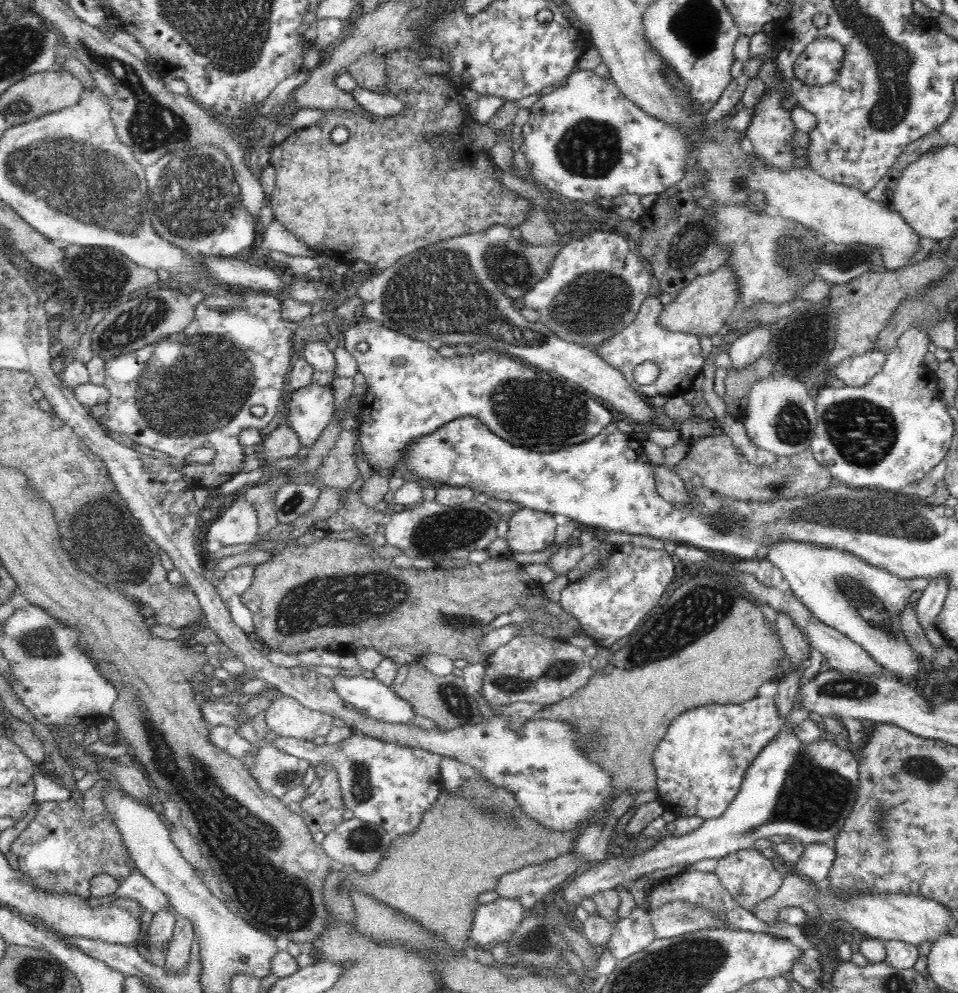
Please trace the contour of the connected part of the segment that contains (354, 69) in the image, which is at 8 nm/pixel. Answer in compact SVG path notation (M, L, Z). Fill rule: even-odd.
M366 54L358 62L350 65L347 70L356 79L357 86L366 88L378 94L389 94L387 87L387 72L384 56Z

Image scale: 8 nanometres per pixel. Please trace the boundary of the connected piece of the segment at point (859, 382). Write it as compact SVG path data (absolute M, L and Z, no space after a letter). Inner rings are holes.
M866 351L864 354L843 360L836 368L834 377L840 378L848 387L860 388L884 366L884 351Z

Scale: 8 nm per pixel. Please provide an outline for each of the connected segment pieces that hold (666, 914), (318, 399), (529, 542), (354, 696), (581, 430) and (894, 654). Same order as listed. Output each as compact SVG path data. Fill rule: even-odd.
M678 901L666 904L649 914L656 939L683 936L704 928L725 927L713 914Z
M308 384L292 394L284 424L296 432L301 447L312 447L334 420L334 384Z
M522 507L507 519L509 532L506 538L513 552L545 550L556 540L558 525L550 512Z
M339 674L332 680L338 697L370 718L402 724L412 720L415 715L410 703L377 679Z
M368 318L357 319L357 323L352 326L346 324L343 335L344 347L355 358L357 370L364 375L368 385L363 398L363 410L358 418L359 441L372 463L372 469L377 472L398 469L399 466L395 465L403 458L406 446L416 438L466 416L479 419L493 434L508 444L544 453L564 451L568 446L591 440L613 422L612 414L598 399L594 400L593 396L583 390L578 392L570 384L560 382L558 378L548 376L545 372L536 372L537 369L532 366L498 356L498 352L493 349L446 358L425 341ZM360 342L368 344L366 352L358 350Z
M786 537L768 544L764 558L772 561L772 564L783 572L785 585L816 618L859 644L888 675L900 679L912 679L914 675L918 675L920 662L906 641L904 633L900 631L900 612L908 604L912 592L923 590L928 586L928 579L901 579L883 568L868 564L851 552L823 544L794 541Z

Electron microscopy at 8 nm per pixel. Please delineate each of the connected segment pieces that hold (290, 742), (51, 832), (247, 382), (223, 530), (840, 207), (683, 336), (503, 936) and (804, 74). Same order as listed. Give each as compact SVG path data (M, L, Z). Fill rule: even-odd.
M352 734L335 745L314 745L311 741L295 739L290 737L276 736L271 742L274 747L282 752L308 760L313 768L321 764L327 768L335 768L339 776L341 795L347 808L353 810L356 818L365 823L376 823L387 832L397 836L414 832L422 820L422 812L426 812L440 794L443 779L440 774L439 764L442 755L424 750L419 746L410 744L394 744L391 741L367 737L364 734Z
M98 781L91 789L84 792L83 809L80 809L78 805L74 803L72 798L67 801L48 801L38 803L33 819L10 845L9 852L17 857L22 874L26 876L26 879L31 879L31 884L33 884L37 890L40 890L49 896L64 896L64 894L68 894L73 898L86 900L91 896L91 881L96 874L104 872L114 877L121 877L124 880L131 874L131 870L135 868L133 861L128 859L128 851L126 851L126 847L122 845L120 833L118 833L119 828L113 822L112 817L108 814L108 811L106 811L106 807L104 807L104 803L102 802L102 790L104 790L104 785L102 785L102 781Z
M247 292L243 293L243 303L239 306L239 309L220 313L218 311L212 310L204 306L204 303L198 303L195 306L195 317L194 320L180 332L172 336L164 336L164 344L160 344L160 340L155 342L155 344L150 344L150 346L144 346L136 352L131 352L126 354L126 356L119 356L106 361L106 374L104 378L104 387L109 390L110 398L108 400L107 406L108 411L102 418L98 420L99 424L106 428L108 433L120 433L120 435L126 435L134 444L141 444L142 446L148 447L151 450L160 451L174 457L178 460L185 460L188 458L190 453L199 447L210 448L216 451L216 457L212 460L211 464L186 464L184 466L184 473L186 473L186 478L188 481L198 482L202 489L207 489L210 491L210 497L214 496L214 490L220 488L222 484L226 484L228 480L232 480L238 473L238 468L244 461L244 454L242 452L242 445L240 444L240 434L246 428L256 428L257 430L263 429L267 426L274 417L278 414L278 402L282 400L282 389L284 388L285 381L289 369L291 368L291 363L296 357L296 350L294 347L297 343L298 335L298 325L290 320L284 320L281 315L281 300L277 295L272 295L270 293L256 293ZM262 405L266 407L266 414L262 418L256 418L250 413L250 409L253 406Z
M244 499L233 502L212 522L206 541L218 541L221 546L252 544L259 534L258 515L254 505Z
M753 156L752 159L755 161L755 171L747 178L747 186L752 191L766 195L767 208L771 213L777 213L784 219L796 220L809 229L819 230L827 242L866 245L880 251L882 270L897 271L914 260L922 236L892 205L870 200L860 190L826 180L808 167L784 172L764 167L764 163Z
M648 297L640 307L639 314L632 324L623 331L617 332L609 341L596 346L596 352L612 368L621 370L628 383L640 396L653 398L656 394L664 396L689 397L692 393L694 379L703 372L704 358L700 339L692 333L670 332L660 327L658 314L662 312L662 302L659 297ZM650 361L659 366L660 374L654 384L641 385L634 378L634 369L643 362Z
M500 897L494 904L480 905L476 910L471 938L481 949L507 943L526 915L527 912L516 900Z
M819 38L796 60L796 78L808 86L826 86L837 81L844 62L844 45L834 38Z

